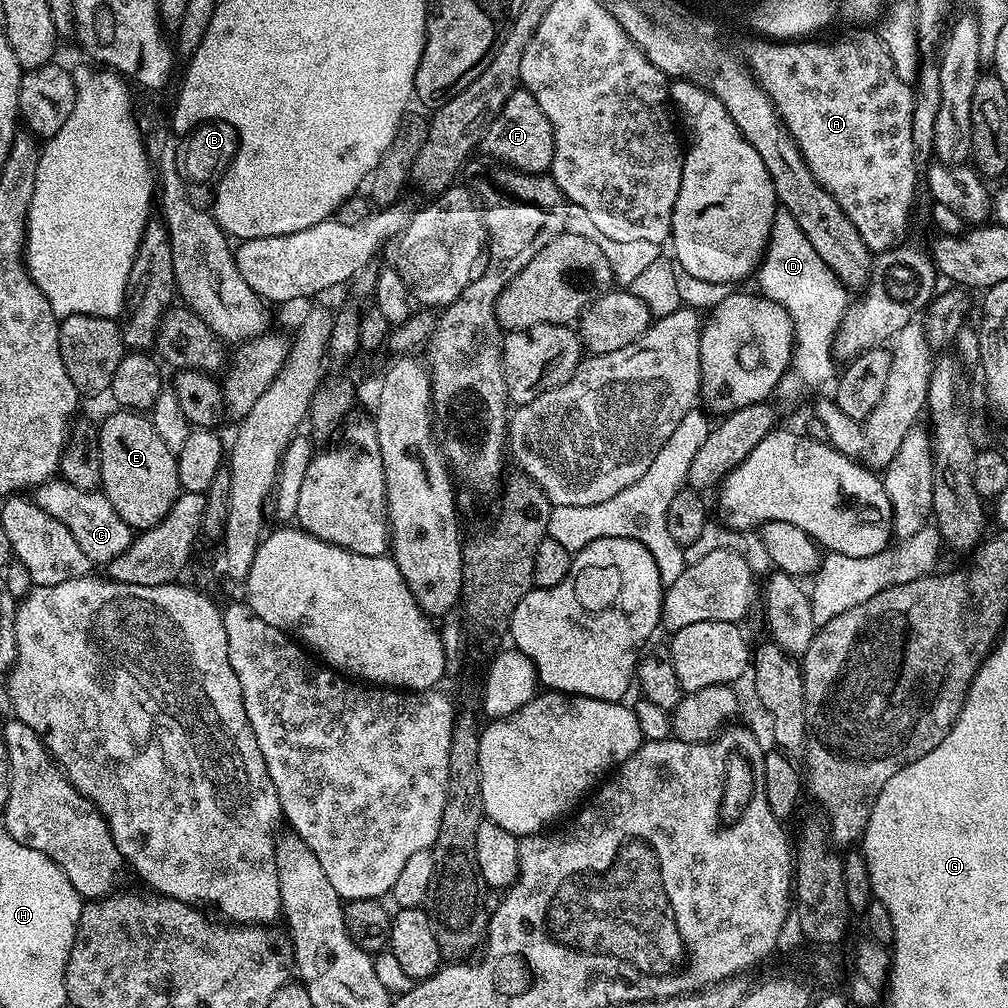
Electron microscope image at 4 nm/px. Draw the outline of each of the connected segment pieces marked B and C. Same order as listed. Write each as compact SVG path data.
M200 116L196 124L188 124L184 132L175 132L174 135L177 139L178 170L194 207L214 214L216 204L220 204L220 188L224 188L228 172L232 172L232 164L236 164L236 159L240 157L240 148L244 148L240 128L236 128L232 120L224 120L224 116Z
M53 478L35 489L34 499L50 518L58 518L70 534L74 534L74 542L78 542L82 554L91 560L93 565L106 566L114 558L118 558L132 544L134 530L122 518L118 518L118 510L110 506L103 491L87 492L78 490L78 486L70 486L63 478Z

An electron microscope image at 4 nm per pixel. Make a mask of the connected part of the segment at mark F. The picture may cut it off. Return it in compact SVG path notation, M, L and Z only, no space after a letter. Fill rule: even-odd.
M518 87L502 106L502 110L490 122L484 132L482 148L485 148L491 159L517 168L520 172L535 172L544 174L552 167L554 158L554 132L550 126L550 118L542 114L542 106L534 102L534 94L527 92L524 87Z

